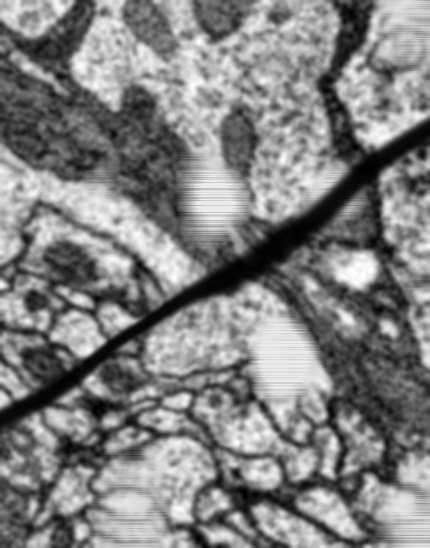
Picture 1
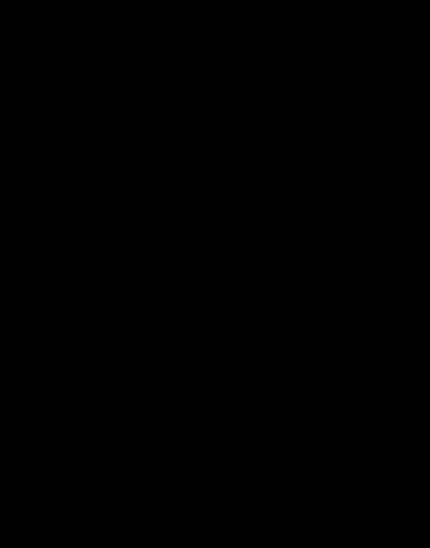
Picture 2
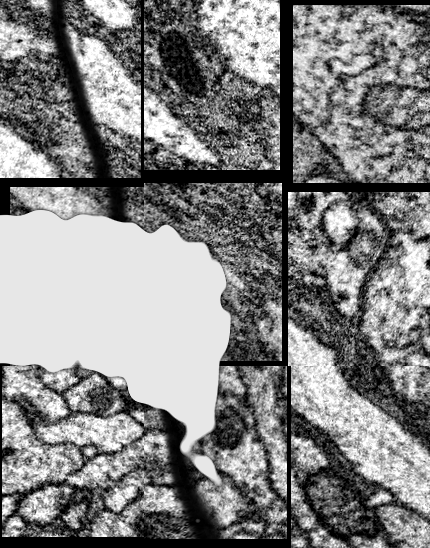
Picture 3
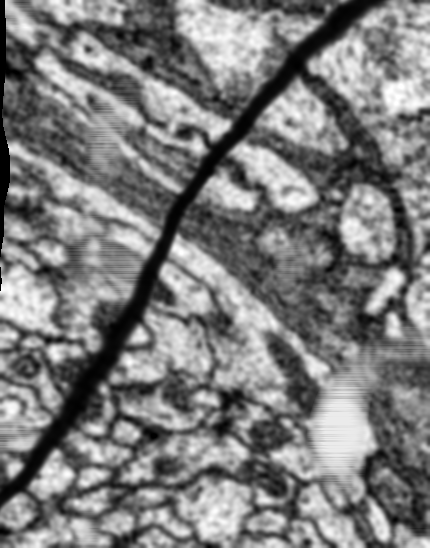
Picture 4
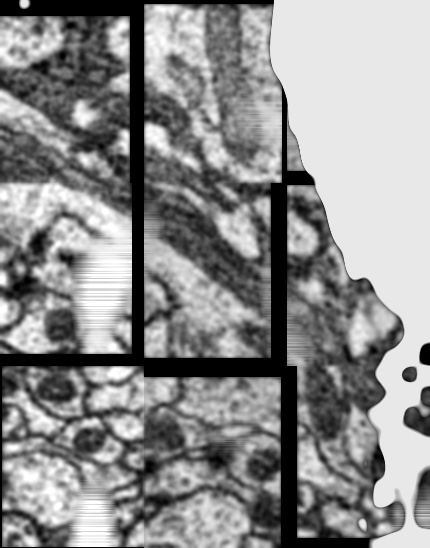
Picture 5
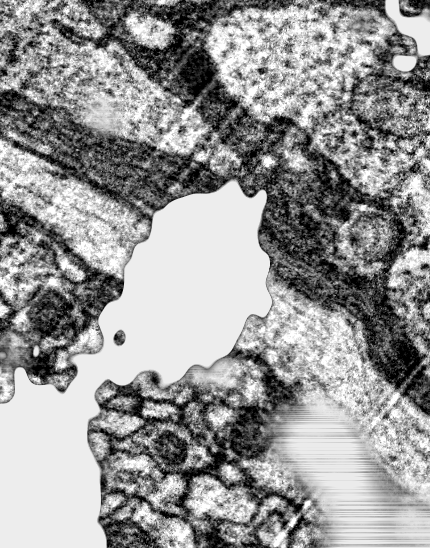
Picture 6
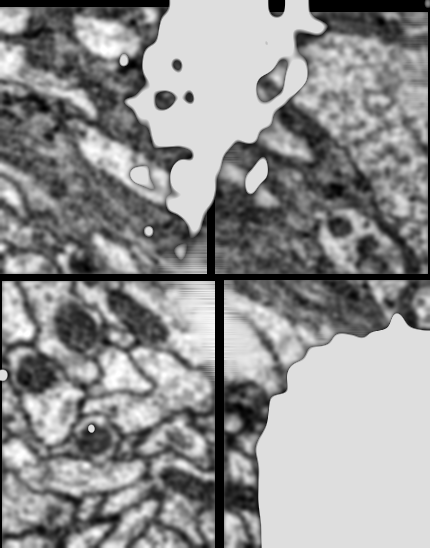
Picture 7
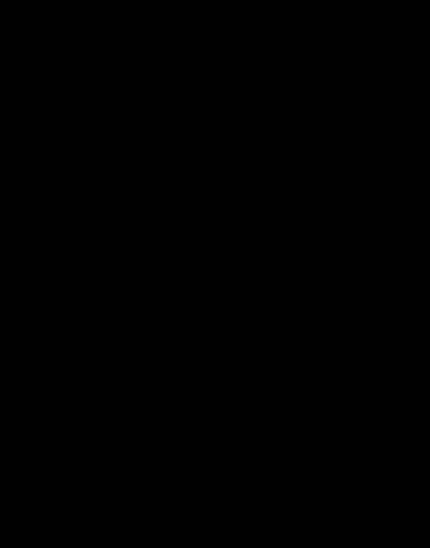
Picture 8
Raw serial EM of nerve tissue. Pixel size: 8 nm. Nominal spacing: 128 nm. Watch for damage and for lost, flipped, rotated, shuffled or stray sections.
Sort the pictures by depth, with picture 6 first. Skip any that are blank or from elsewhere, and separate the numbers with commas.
6, 3, 7, 4, 5, 1

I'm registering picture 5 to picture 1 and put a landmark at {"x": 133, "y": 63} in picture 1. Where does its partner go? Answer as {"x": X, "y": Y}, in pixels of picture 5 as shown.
{"x": 148, "y": 89}

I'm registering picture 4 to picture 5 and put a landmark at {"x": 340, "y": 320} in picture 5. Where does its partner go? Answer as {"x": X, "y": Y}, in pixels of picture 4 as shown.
{"x": 354, "y": 288}

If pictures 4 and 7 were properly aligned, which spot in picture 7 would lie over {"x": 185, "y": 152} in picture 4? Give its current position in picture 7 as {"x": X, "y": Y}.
{"x": 133, "y": 147}

